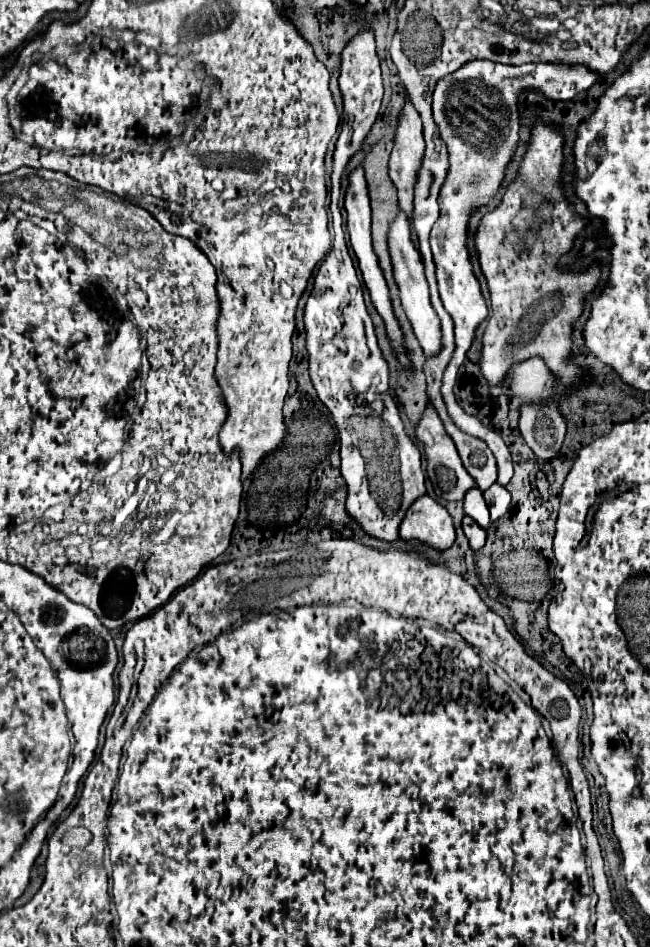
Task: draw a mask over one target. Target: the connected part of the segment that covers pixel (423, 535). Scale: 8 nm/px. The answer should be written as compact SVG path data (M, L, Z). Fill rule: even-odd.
M424 494L406 512L400 524L400 538L420 540L436 550L446 550L454 544L454 524L448 510L434 498Z

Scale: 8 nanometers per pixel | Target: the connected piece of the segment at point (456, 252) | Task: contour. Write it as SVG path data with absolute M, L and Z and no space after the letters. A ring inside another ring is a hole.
M472 60L468 64L464 64L460 70L456 70L454 74L448 74L446 78L442 78L436 84L434 90L434 102L432 102L432 110L434 110L434 120L440 128L440 136L444 138L446 146L448 146L448 154L450 154L450 172L448 178L440 190L440 218L436 220L434 228L432 228L432 236L430 236L430 246L432 246L432 254L434 254L434 262L436 262L436 276L438 276L438 288L440 288L440 298L444 302L444 308L448 310L448 314L454 320L454 332L456 332L456 350L452 356L452 362L448 364L446 372L444 372L444 384L442 384L442 396L444 402L448 406L448 414L452 416L452 420L456 422L456 426L460 426L460 430L464 430L466 434L472 434L480 440L484 440L488 444L488 448L494 452L496 462L498 462L498 484L506 486L512 478L512 458L510 458L510 450L504 444L504 440L490 428L486 428L476 416L466 414L456 398L454 398L454 384L456 384L456 376L458 370L462 366L462 362L466 360L466 352L470 350L472 342L474 342L474 334L476 328L480 326L480 322L488 316L488 306L486 300L482 296L480 290L480 282L476 278L476 274L472 272L472 264L470 264L470 252L468 252L468 220L472 216L474 210L478 210L480 206L488 206L494 196L498 194L504 176L506 176L506 168L512 162L512 156L516 152L518 146L518 124L520 124L520 112L518 112L518 100L520 94L524 90L536 90L542 96L550 98L550 100L570 100L574 98L578 92L588 90L594 82L598 80L598 74L590 72L586 66L558 66L558 64L522 64L522 66L506 66L506 64L496 64L490 60Z

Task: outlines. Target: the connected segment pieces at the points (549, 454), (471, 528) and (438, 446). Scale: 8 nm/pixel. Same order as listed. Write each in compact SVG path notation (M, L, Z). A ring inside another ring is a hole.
M556 402L538 406L526 404L520 408L520 432L538 458L552 460L562 448L566 422L558 412Z
M464 516L462 528L464 528L464 534L466 534L468 540L470 540L470 548L472 548L472 550L480 550L480 548L486 544L486 530L480 528L476 522L472 522L472 518Z
M426 406L426 412L420 420L420 424L416 426L416 438L424 444L424 452L426 452L426 458L428 458L428 478L432 480L432 486L434 486L434 492L438 498L442 500L462 500L464 494L476 486L474 478L464 470L462 466L462 460L458 456L458 450L452 442L452 438L448 438L446 430L444 430L444 424L442 420L438 418L436 410L430 406Z

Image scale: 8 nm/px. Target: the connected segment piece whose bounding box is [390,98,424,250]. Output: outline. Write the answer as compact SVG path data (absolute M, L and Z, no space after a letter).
M406 98L400 126L396 132L396 146L390 156L390 178L398 188L398 206L404 210L410 230L412 242L418 250L416 230L412 226L412 196L416 186L416 170L420 170L420 158L424 158L424 138L422 138L422 122L412 102Z

